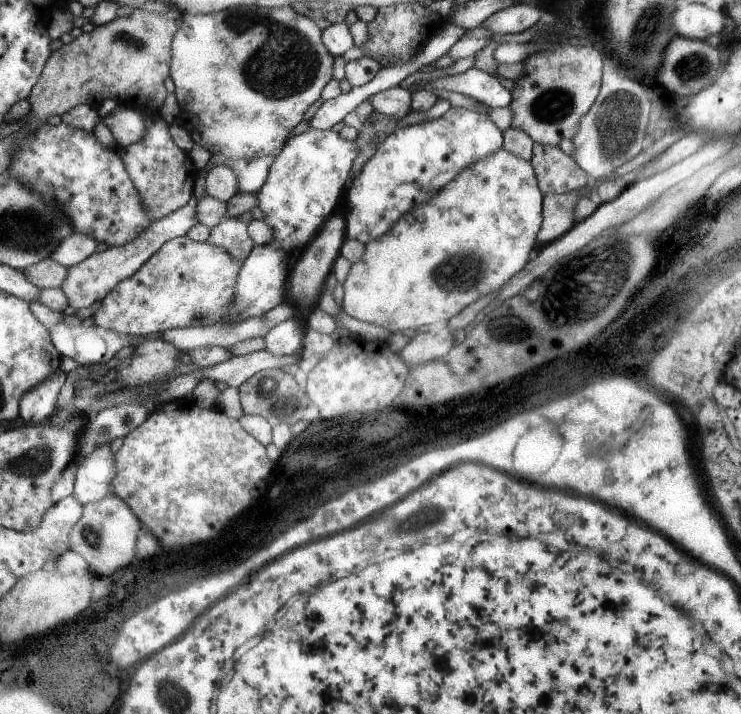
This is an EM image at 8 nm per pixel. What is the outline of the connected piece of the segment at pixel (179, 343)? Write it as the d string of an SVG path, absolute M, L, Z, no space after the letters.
M256 316L226 325L165 329L159 339L172 344L179 351L190 351L206 346L230 347L245 339L263 338L269 329L264 327L264 318Z

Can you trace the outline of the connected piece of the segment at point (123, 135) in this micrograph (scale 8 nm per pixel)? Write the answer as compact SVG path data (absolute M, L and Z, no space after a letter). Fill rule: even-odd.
M117 104L101 121L111 131L118 148L141 141L146 134L146 120L143 115L123 104Z

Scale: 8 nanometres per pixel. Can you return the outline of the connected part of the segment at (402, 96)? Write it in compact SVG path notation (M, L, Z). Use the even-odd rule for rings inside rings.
M400 85L392 86L371 94L366 100L370 103L373 111L383 113L393 119L405 116L410 109L410 94Z

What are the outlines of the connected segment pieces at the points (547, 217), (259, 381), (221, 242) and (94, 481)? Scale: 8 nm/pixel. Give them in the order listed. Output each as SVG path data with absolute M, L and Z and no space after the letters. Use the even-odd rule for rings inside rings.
M589 188L580 193L578 189L566 193L547 193L542 200L542 226L538 230L540 246L557 240L562 234L573 228L572 212L574 204L581 197L588 197L596 189Z
M263 369L246 378L238 386L238 399L243 415L259 415L271 425L283 423L283 420L297 410L299 390L293 376L283 369Z
M226 217L223 221L210 228L207 242L223 247L232 257L239 262L250 253L253 241L247 235L247 223L237 217Z
M109 443L95 447L79 460L71 496L83 506L89 501L103 498L110 492L114 475L114 458Z

